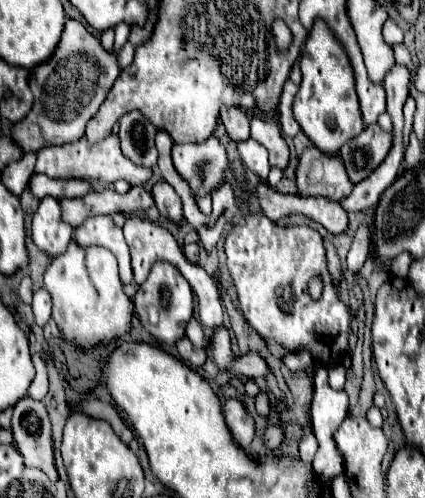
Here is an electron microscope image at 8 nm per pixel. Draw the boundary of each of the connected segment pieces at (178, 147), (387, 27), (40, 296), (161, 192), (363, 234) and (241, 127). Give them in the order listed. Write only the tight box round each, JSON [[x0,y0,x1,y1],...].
[[172,136,229,196],[383,18,403,46],[33,288,51,328],[151,182,183,226],[347,224,371,274],[221,106,249,142]]

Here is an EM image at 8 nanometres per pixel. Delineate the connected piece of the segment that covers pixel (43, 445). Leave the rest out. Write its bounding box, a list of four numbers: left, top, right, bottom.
[11,396,55,482]

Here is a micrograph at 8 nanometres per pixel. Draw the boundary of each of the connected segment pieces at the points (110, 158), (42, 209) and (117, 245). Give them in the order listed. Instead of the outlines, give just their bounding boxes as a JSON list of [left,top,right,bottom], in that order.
[[35,134,153,184],[31,198,73,258],[75,216,133,282]]

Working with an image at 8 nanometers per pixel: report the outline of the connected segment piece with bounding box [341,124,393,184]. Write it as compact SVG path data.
M371 124L341 148L341 158L353 184L361 182L361 178L365 178L371 170L375 170L377 164L385 160L391 142L391 132L383 130L379 124Z

